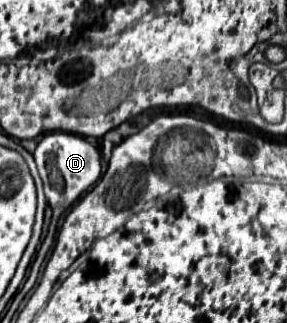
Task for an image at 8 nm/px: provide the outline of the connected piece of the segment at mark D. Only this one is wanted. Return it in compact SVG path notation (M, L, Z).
M48 133L38 143L38 147L34 151L34 159L36 159L36 165L38 165L38 173L44 181L46 199L52 207L52 218L48 233L36 253L36 259L45 260L48 252L55 244L60 217L74 205L74 201L86 189L90 189L98 181L98 177L100 177L100 155L80 135L74 135L74 133Z

